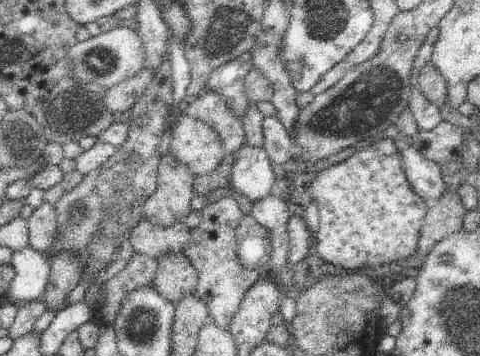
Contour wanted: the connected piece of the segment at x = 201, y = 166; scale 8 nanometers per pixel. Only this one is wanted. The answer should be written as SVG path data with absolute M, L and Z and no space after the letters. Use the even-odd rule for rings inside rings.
M182 111L174 120L171 128L172 140L169 146L169 153L181 163L190 167L194 176L204 176L213 173L226 156L223 149L223 142L220 135L204 121L193 119Z

